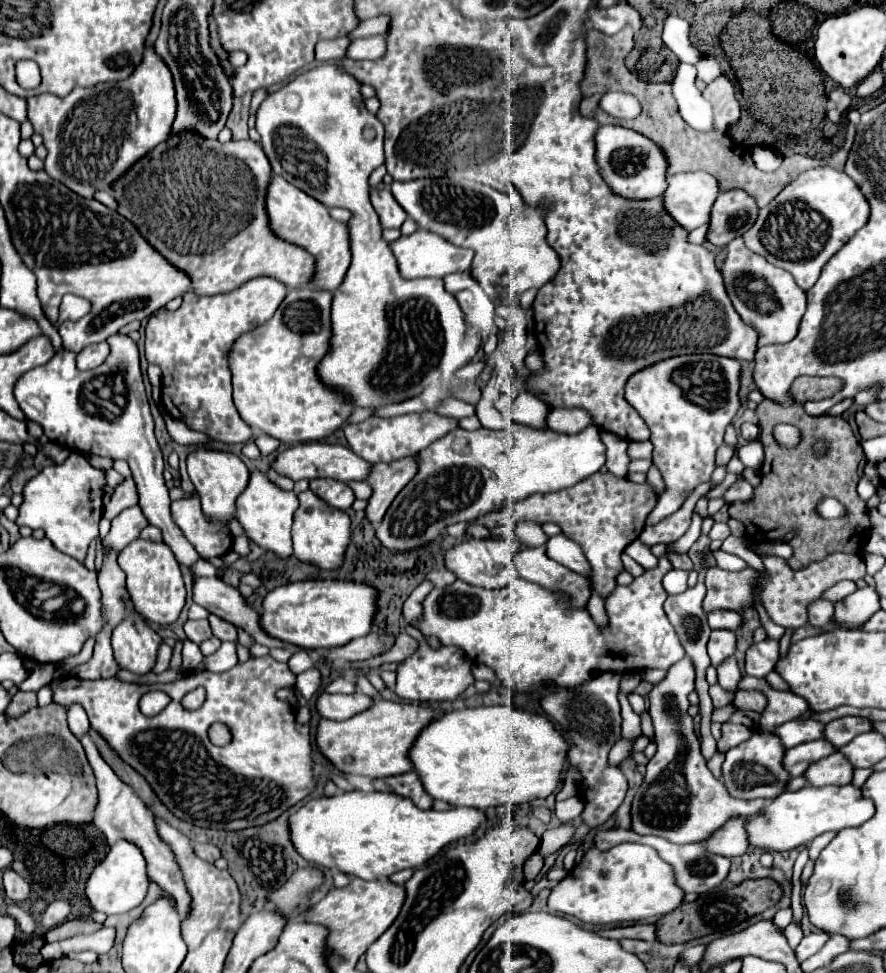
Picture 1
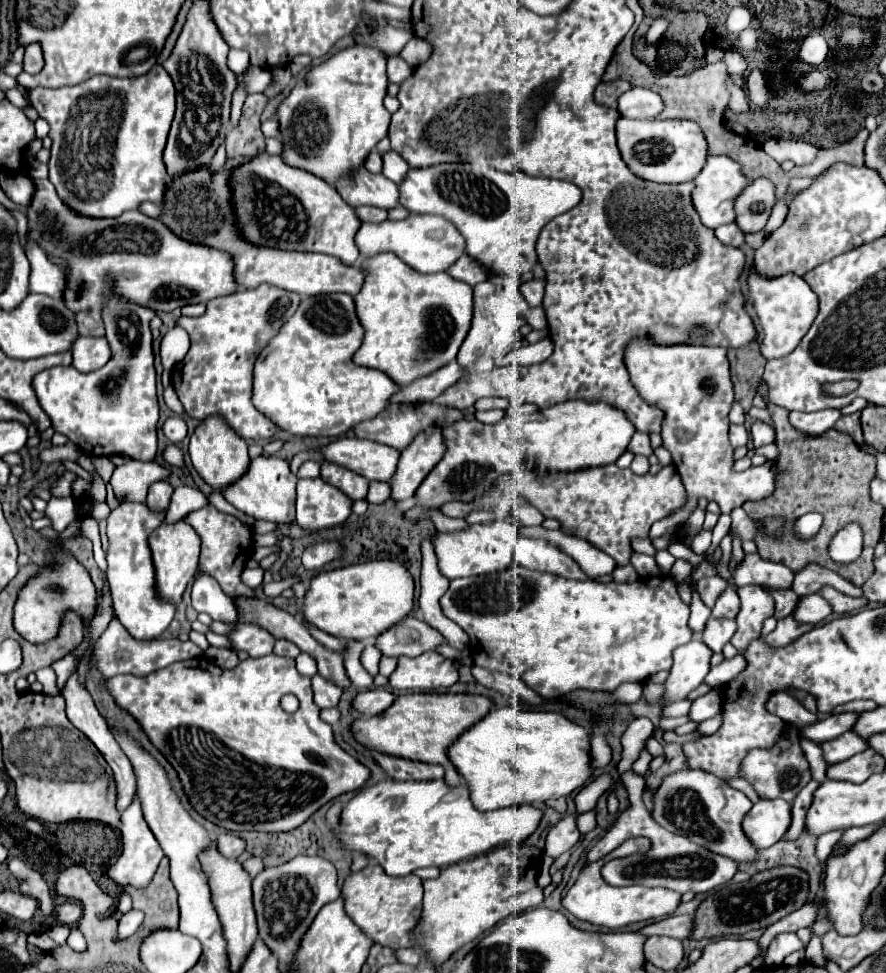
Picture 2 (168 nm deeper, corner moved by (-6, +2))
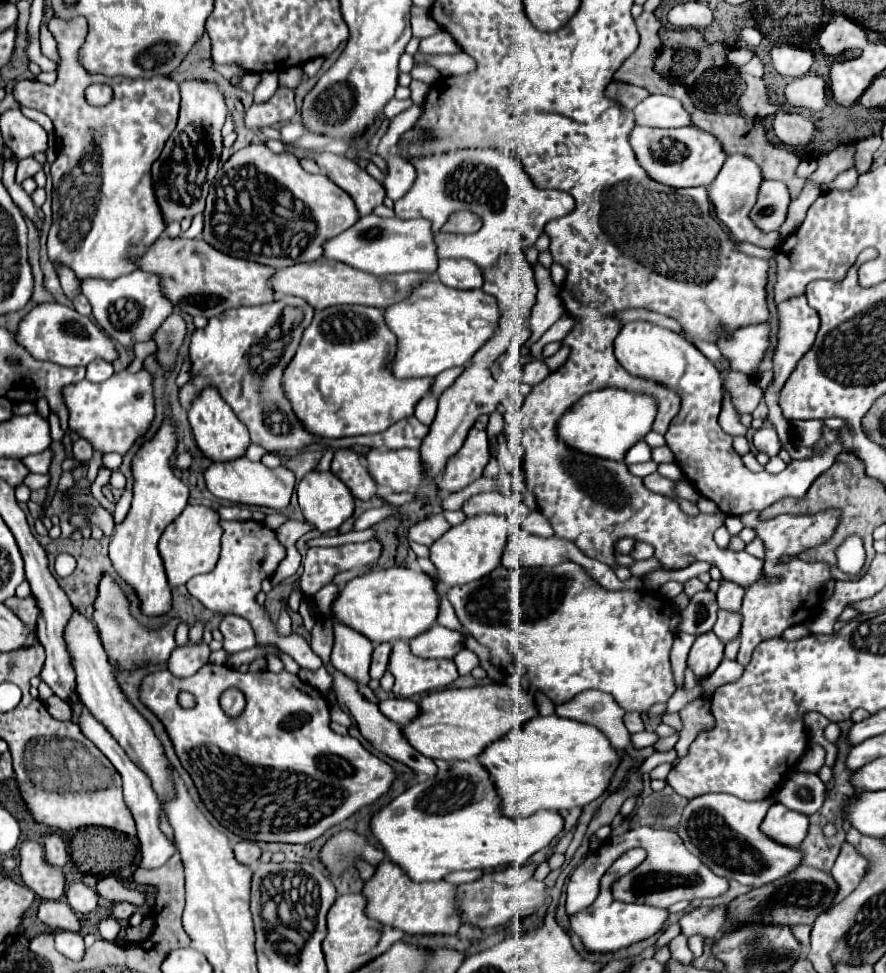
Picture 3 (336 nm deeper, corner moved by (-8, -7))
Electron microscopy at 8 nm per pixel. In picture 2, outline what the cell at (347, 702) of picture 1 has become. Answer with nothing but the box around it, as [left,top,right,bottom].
[354,688,396,716]

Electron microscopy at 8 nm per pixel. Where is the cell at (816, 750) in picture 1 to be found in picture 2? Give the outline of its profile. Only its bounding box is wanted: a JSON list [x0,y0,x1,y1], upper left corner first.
[820,732,868,764]

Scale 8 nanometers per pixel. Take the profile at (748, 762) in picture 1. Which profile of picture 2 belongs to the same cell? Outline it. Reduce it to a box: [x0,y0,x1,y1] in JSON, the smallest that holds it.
[742,728,812,802]

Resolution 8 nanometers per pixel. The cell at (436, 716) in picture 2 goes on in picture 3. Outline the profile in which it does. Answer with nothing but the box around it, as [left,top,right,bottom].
[402,685,536,763]

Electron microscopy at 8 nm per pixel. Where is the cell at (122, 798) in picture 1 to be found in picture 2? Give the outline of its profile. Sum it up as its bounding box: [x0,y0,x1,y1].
[62,670,136,812]

